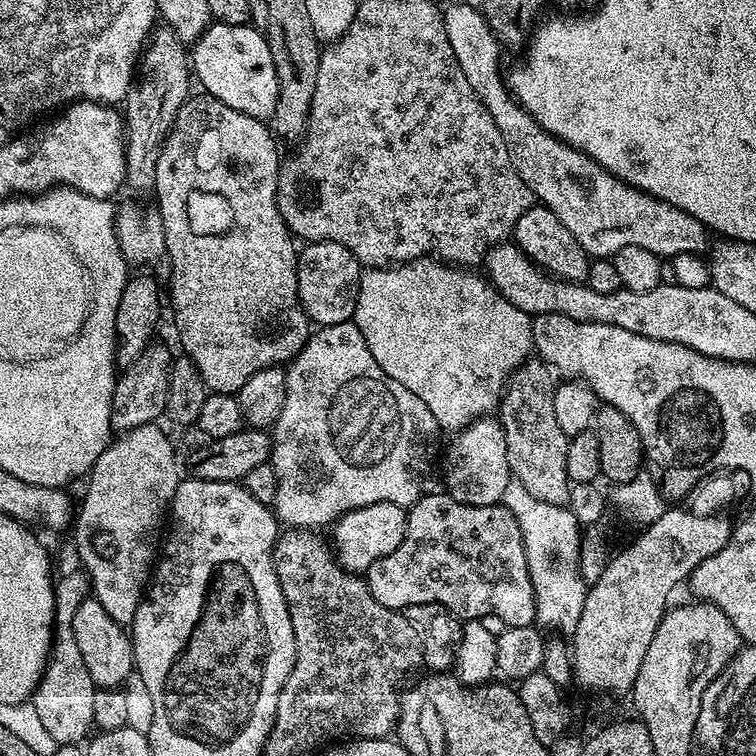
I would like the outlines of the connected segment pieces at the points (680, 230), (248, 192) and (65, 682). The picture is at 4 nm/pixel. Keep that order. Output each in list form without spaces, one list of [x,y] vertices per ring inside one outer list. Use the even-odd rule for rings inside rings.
[[[452,4],[443,9],[443,14],[446,38],[450,38],[450,47],[458,58],[458,66],[462,66],[466,82],[470,82],[474,94],[478,94],[482,106],[490,110],[490,118],[494,118],[498,130],[502,130],[502,138],[506,142],[506,150],[510,150],[510,162],[518,178],[522,178],[522,182],[530,186],[533,197],[543,207],[558,214],[562,226],[566,226],[566,230],[570,230],[570,234],[578,238],[578,246],[582,246],[582,250],[586,250],[589,257],[611,258],[618,250],[622,250],[622,246],[642,246],[642,250],[650,250],[650,254],[661,258],[671,258],[678,254],[704,254],[709,251],[710,233],[702,222],[698,222],[698,218],[678,210],[678,206],[670,206],[630,186],[625,180],[619,180],[580,149],[570,146],[565,140],[559,140],[557,136],[552,136],[532,117],[531,112],[527,112],[520,105],[520,101],[512,95],[506,83],[505,73],[500,73],[502,45],[477,5],[475,8],[472,4]]]
[[[207,94],[189,95],[188,101],[180,107],[170,134],[164,139],[156,163],[156,187],[154,197],[160,203],[158,217],[164,229],[166,264],[172,267],[172,277],[166,280],[166,292],[172,295],[172,312],[176,315],[176,328],[180,331],[180,344],[183,355],[189,356],[198,366],[198,374],[202,374],[202,382],[209,393],[239,393],[246,381],[258,370],[275,368],[291,362],[302,350],[310,335],[310,321],[298,299],[298,274],[296,273],[296,257],[298,244],[288,231],[282,214],[278,214],[276,205],[276,183],[280,177],[282,155],[276,149],[277,137],[267,123],[258,118],[250,118],[250,114],[242,114],[242,110],[234,110],[234,106],[226,106],[218,98]]]
[[[77,568],[66,573],[61,579],[59,577],[53,588],[55,590],[55,622],[52,648],[43,677],[33,692],[32,703],[38,718],[44,723],[50,736],[54,738],[58,746],[64,746],[64,744],[76,744],[81,739],[82,742],[91,733],[93,727],[94,694],[97,687],[90,672],[86,670],[86,662],[83,661],[78,642],[74,639],[73,628],[78,607],[89,599],[91,584],[87,573]]]

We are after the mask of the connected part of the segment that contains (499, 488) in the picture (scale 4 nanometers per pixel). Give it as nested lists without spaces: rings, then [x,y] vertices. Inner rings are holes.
[[[481,418],[461,429],[446,452],[444,470],[445,491],[456,502],[463,505],[494,505],[505,494],[506,486],[512,479],[509,460],[506,458],[506,438],[500,423],[494,418]]]

